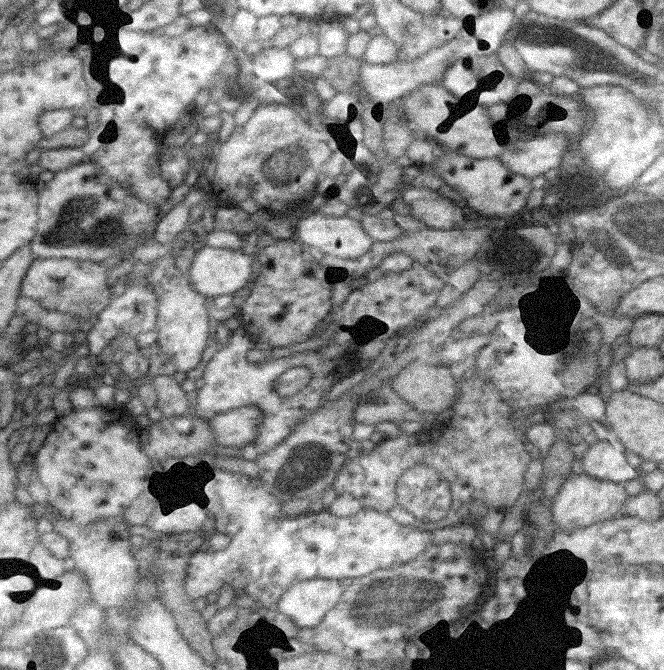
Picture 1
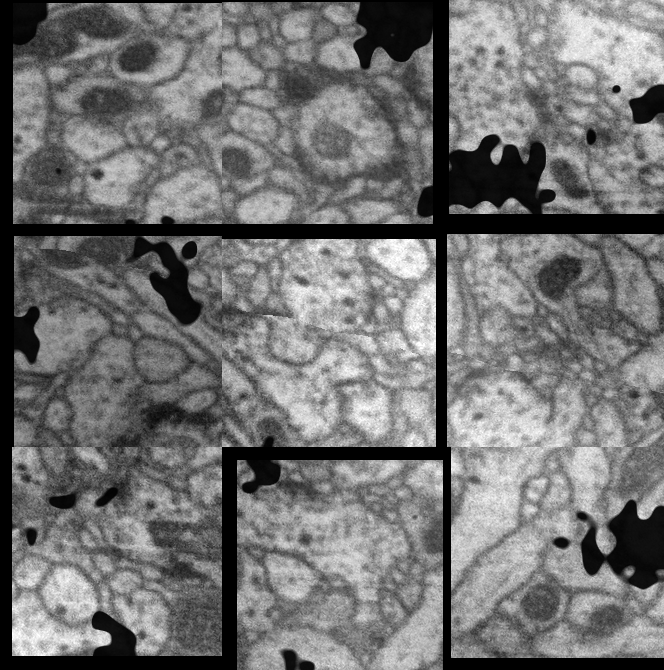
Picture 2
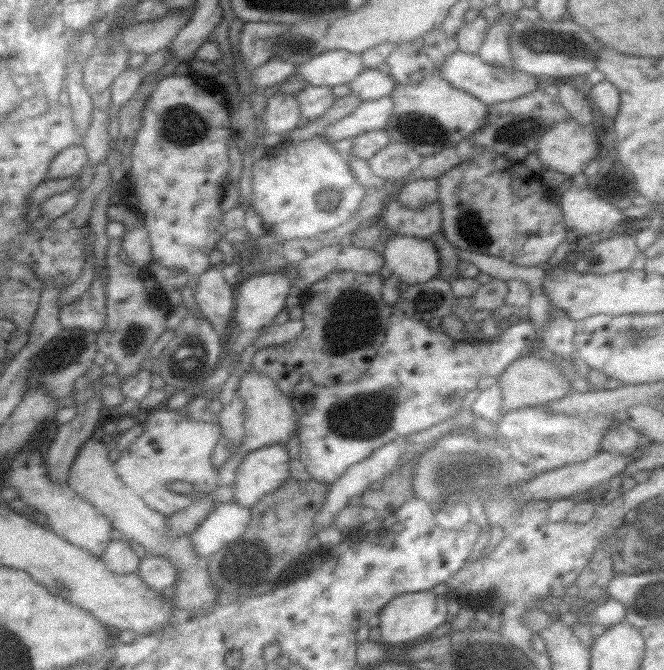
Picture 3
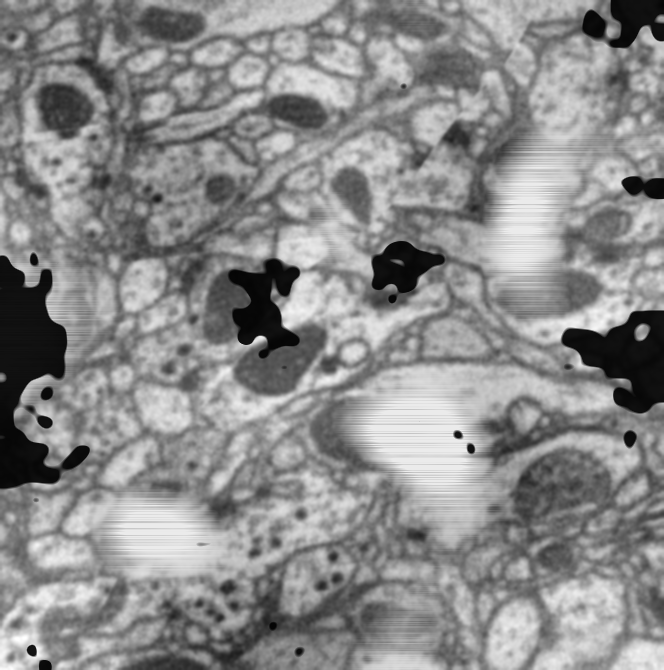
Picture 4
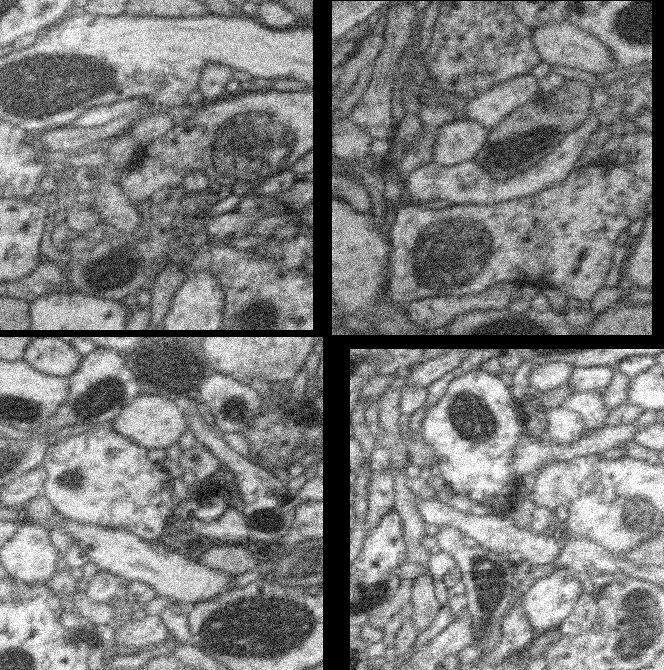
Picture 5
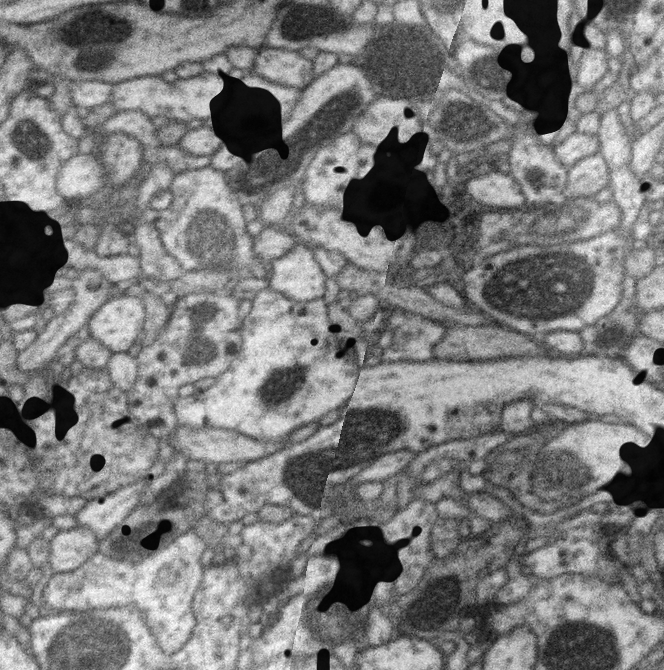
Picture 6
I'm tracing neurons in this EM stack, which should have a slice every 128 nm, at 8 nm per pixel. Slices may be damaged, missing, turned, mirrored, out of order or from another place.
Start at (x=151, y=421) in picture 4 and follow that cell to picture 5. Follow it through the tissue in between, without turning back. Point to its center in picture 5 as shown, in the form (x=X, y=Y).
(x=564, y=44)

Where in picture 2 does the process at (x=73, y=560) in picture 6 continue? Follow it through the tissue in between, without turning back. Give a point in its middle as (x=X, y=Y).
(x=430, y=478)

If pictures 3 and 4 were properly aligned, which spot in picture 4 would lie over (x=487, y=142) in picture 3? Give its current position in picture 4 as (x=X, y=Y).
(x=376, y=126)

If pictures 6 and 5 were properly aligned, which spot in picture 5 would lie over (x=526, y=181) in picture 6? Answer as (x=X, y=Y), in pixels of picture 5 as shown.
(x=257, y=524)

